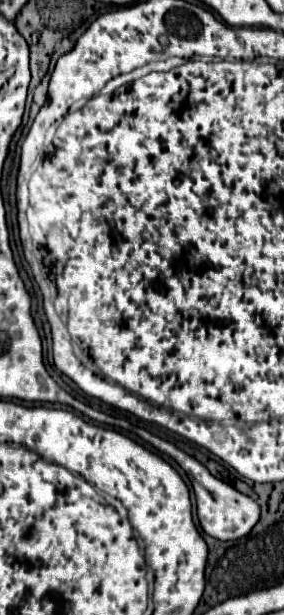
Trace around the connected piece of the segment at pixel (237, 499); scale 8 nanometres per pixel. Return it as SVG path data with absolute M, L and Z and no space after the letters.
M137 429L137 437L141 437L143 441L147 441L149 445L153 445L157 451L165 451L165 455L169 455L171 459L175 459L185 469L185 473L189 475L189 479L193 483L193 491L195 491L195 499L197 499L199 523L201 523L201 527L203 527L203 531L207 535L211 535L211 537L215 537L219 541L233 541L233 539L245 537L255 527L255 523L259 521L259 505L251 497L239 493L229 483L223 483L223 481L215 479L197 459L189 457L187 453L183 453L181 449L177 449L173 443L163 441L163 439L151 435L145 429Z

